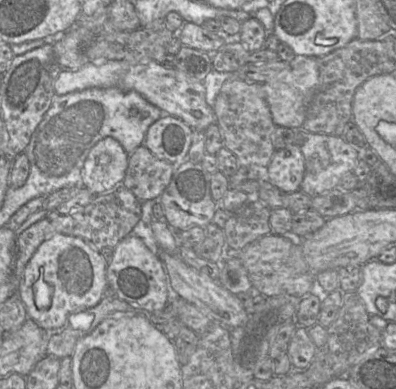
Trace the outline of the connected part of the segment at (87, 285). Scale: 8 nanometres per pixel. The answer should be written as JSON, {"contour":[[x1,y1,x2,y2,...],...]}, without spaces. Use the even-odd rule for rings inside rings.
{"contour":[[56,233,44,240,28,261,18,282,17,295,26,308,28,318,44,330,70,325,68,319,71,314,96,306,104,297,104,291,109,285,106,276,107,265,100,252,82,238]]}

